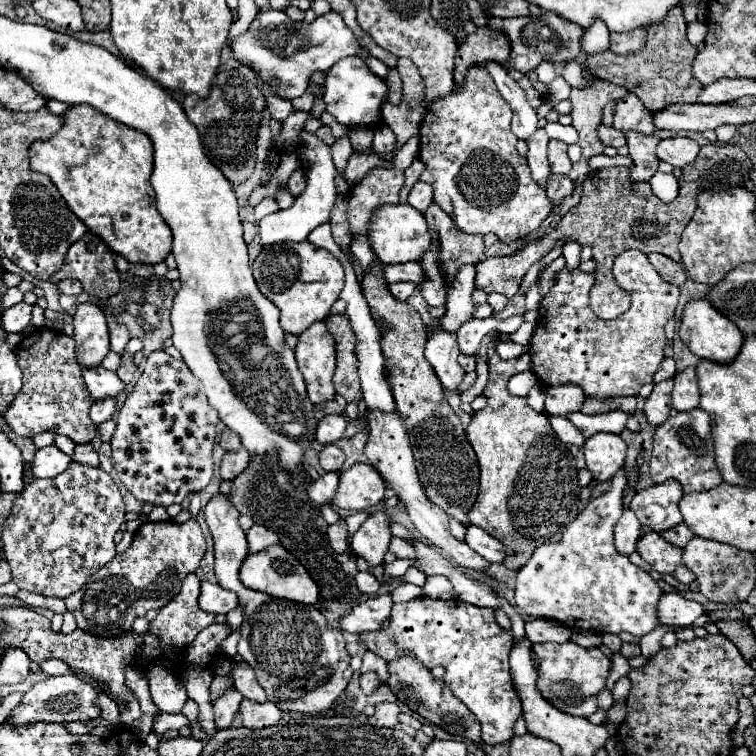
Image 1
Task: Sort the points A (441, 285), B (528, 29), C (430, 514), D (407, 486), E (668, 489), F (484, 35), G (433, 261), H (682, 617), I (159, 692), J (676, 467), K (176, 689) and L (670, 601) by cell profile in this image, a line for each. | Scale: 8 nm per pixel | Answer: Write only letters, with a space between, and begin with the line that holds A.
A G
B
C D
E
F
H L
I K
J

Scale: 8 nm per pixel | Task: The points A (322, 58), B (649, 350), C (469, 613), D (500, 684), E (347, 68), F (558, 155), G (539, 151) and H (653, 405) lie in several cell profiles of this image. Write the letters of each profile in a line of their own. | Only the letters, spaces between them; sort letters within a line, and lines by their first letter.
A
B
C D
E
F
G
H

